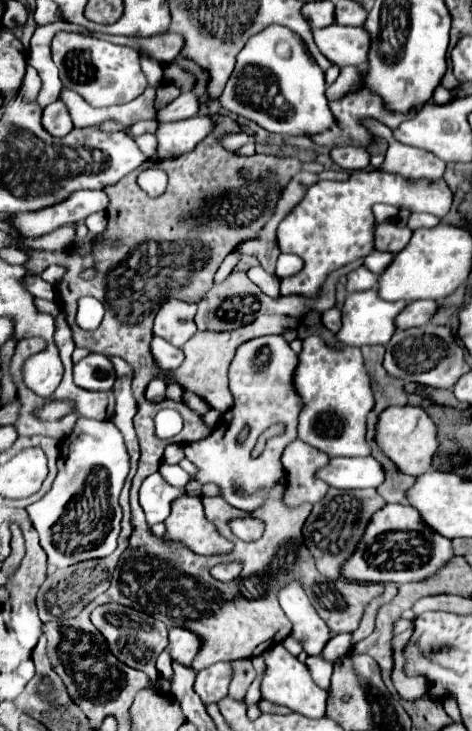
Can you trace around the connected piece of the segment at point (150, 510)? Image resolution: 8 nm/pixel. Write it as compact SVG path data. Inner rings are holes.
M152 473L140 487L140 505L146 513L146 521L150 525L164 521L170 515L172 501L180 497L201 496L202 485L191 480L185 487L168 485L160 473Z

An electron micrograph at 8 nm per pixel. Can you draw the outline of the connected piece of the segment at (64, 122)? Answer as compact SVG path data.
M60 101L50 103L42 113L42 127L54 137L64 137L66 133L70 133L72 131L72 119L70 119L66 105Z

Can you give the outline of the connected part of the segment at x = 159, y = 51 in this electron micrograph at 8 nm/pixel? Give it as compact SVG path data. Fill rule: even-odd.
M164 33L164 35L154 35L148 39L136 39L136 37L112 37L112 35L104 35L102 39L108 39L112 43L118 45L132 45L132 49L140 51L144 49L146 53L150 53L156 61L160 63L168 63L172 59L178 57L178 53L184 47L184 37L180 33Z

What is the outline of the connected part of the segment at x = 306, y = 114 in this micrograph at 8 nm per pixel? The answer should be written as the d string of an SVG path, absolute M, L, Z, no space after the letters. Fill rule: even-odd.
M270 25L250 37L236 55L234 71L220 97L224 109L258 123L270 133L320 133L334 127L328 99L324 95L324 71L308 55L300 35L282 25Z

